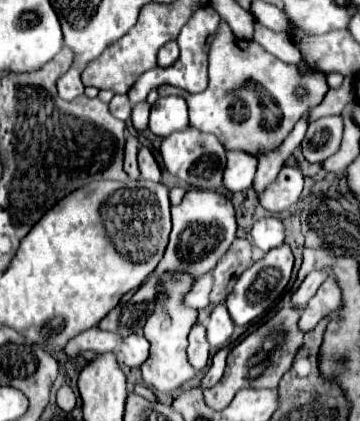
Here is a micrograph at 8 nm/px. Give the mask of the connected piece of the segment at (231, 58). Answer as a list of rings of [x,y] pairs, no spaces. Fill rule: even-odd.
[[[221,22],[219,36],[209,52],[209,86],[199,94],[161,86],[159,96],[183,96],[189,106],[189,122],[195,128],[215,134],[225,150],[243,150],[255,156],[277,148],[295,122],[323,100],[327,90],[325,74],[319,70],[309,68],[309,74],[301,74],[297,66],[281,62],[261,44],[235,38],[227,22]],[[299,86],[307,88],[309,94],[305,98],[295,98],[293,92]]]

